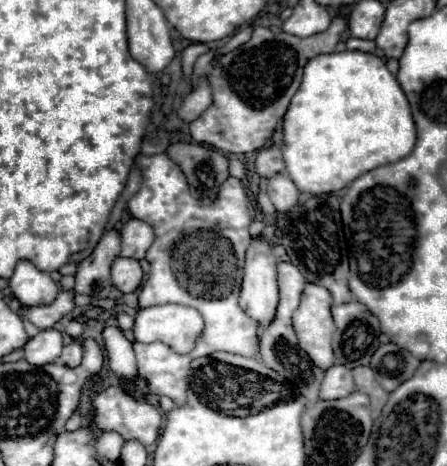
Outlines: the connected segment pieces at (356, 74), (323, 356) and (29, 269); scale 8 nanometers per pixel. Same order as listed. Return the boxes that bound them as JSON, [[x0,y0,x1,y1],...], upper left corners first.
[[283,52,415,196],[293,284,333,370],[9,260,59,306]]

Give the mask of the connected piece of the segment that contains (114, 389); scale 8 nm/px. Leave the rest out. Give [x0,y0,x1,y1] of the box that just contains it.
[93,384,161,446]

